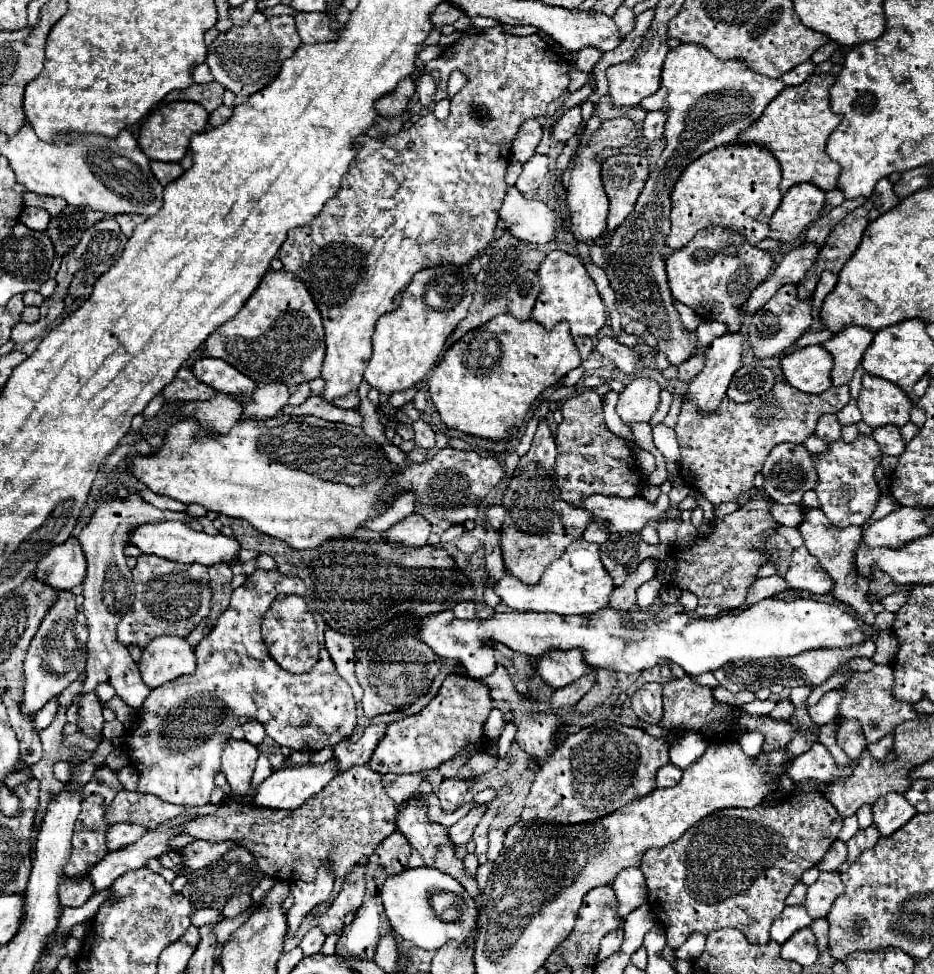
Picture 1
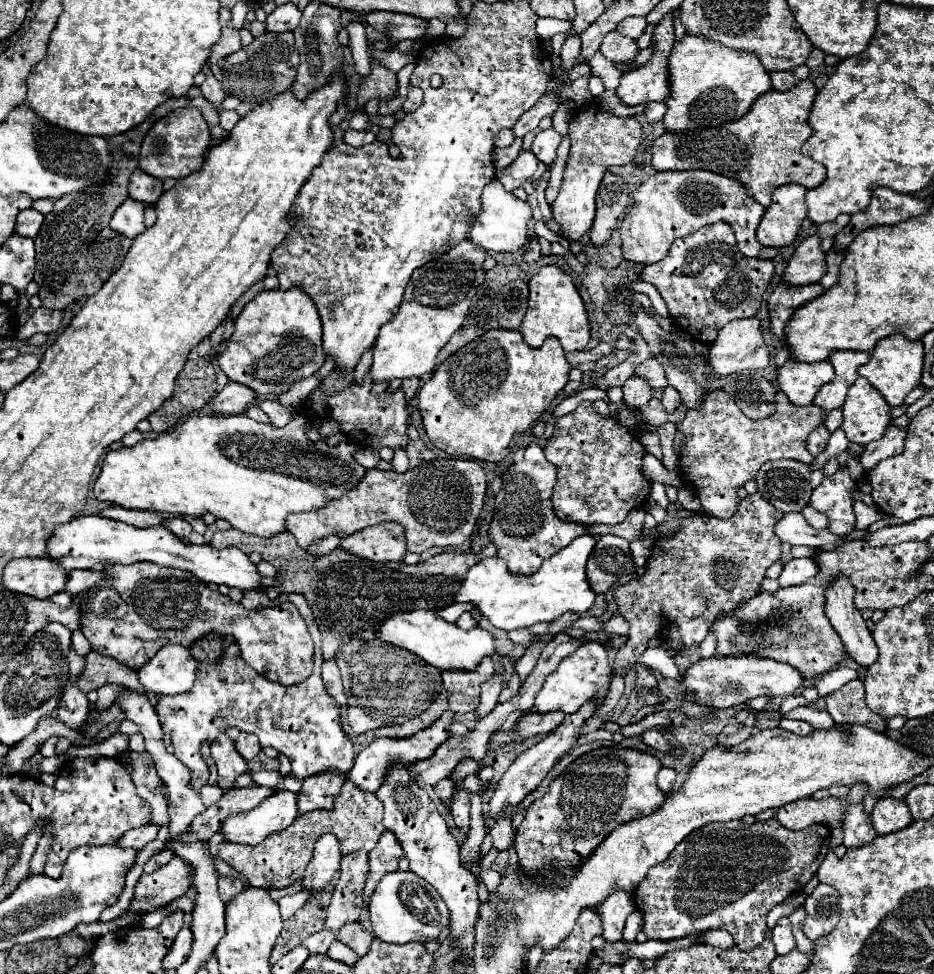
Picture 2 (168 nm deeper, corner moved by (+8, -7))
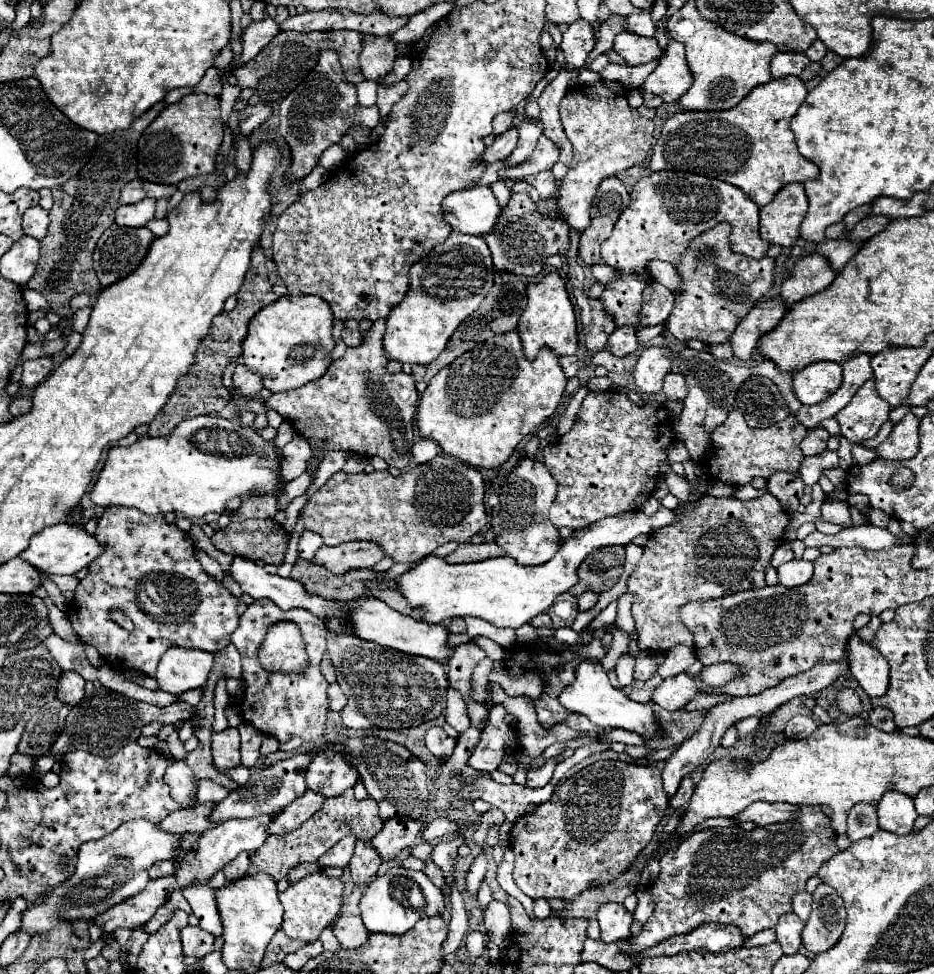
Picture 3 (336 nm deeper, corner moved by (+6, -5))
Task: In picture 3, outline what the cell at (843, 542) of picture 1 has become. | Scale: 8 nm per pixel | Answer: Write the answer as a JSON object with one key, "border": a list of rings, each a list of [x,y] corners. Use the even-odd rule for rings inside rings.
{"border":[[[857,633],[849,637],[849,669],[869,697],[879,697],[889,687],[889,663],[883,655]]]}

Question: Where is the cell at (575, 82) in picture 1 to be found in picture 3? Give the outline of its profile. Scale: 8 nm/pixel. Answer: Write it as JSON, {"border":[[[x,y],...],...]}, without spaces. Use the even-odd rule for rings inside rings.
{"border":[[[511,127],[503,135],[495,137],[495,141],[485,149],[483,161],[493,163],[493,161],[499,161],[499,159],[505,159],[507,155],[511,155],[511,151],[517,145],[517,137],[519,137],[519,127]]]}

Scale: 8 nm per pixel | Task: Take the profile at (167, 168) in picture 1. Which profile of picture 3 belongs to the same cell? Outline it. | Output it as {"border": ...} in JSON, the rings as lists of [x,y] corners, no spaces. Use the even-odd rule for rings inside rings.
{"border":[[[135,177],[133,181],[129,181],[123,191],[121,191],[121,197],[119,197],[119,203],[121,205],[129,205],[129,203],[137,203],[141,199],[145,199],[145,189],[143,189],[143,179],[141,177]]]}

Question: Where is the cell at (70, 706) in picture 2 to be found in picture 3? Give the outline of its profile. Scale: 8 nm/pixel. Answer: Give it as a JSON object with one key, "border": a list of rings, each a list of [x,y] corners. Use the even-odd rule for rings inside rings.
{"border":[[[65,671],[59,679],[57,699],[65,705],[77,705],[83,699],[83,687],[85,687],[85,679],[79,673]]]}

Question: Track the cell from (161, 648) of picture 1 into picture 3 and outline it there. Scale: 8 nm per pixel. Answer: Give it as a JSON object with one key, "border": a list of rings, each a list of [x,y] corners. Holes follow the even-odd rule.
{"border":[[[169,647],[157,667],[157,685],[161,691],[173,695],[199,689],[207,681],[207,675],[213,667],[213,655],[199,649]]]}

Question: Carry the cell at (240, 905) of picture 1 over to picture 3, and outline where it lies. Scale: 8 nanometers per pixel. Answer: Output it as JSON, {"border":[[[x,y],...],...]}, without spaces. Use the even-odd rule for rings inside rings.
{"border":[[[241,853],[239,857],[235,857],[231,863],[227,863],[225,865],[225,879],[227,879],[227,883],[233,883],[233,881],[237,881],[237,879],[243,879],[245,877],[245,873],[247,873],[247,867],[249,867],[249,861],[251,861],[251,855],[253,853]]]}

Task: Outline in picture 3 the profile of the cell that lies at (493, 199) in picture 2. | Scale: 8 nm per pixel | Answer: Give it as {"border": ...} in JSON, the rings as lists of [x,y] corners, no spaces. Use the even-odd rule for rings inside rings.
{"border":[[[471,187],[447,195],[443,213],[455,231],[467,235],[489,235],[501,215],[501,205],[491,187]]]}

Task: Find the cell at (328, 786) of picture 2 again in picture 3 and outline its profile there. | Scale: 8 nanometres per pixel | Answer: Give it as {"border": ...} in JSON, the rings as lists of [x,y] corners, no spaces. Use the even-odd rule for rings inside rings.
{"border":[[[307,789],[299,799],[295,799],[295,803],[287,805],[287,807],[275,817],[275,823],[271,823],[269,831],[271,831],[273,835],[283,835],[283,833],[287,833],[287,831],[293,831],[293,829],[299,827],[301,823],[305,823],[315,811],[319,811],[325,801],[327,801],[325,795]]]}

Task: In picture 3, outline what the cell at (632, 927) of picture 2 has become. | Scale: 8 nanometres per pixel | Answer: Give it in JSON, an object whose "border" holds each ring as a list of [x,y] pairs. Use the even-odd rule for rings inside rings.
{"border":[[[639,889],[637,891],[637,897],[639,897],[639,903],[637,903],[637,909],[635,909],[633,917],[635,917],[635,921],[645,923],[651,917],[651,913],[653,913],[655,903],[653,903],[651,895],[647,895],[647,889]]]}

